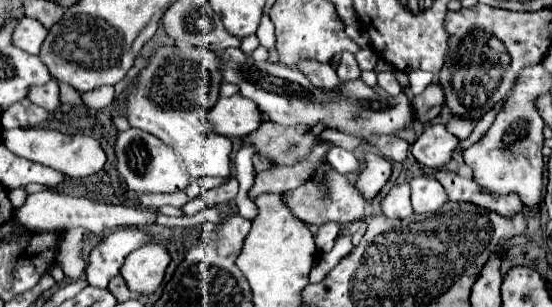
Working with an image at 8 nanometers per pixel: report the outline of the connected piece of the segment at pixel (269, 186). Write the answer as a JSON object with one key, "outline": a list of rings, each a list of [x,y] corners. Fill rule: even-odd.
{"outline":[[[315,145],[311,157],[305,163],[297,163],[297,167],[281,167],[279,171],[269,167],[267,171],[257,173],[255,183],[249,189],[249,197],[255,201],[255,197],[261,193],[285,193],[303,185],[313,173],[313,169],[325,161],[325,153],[327,145]]]}

